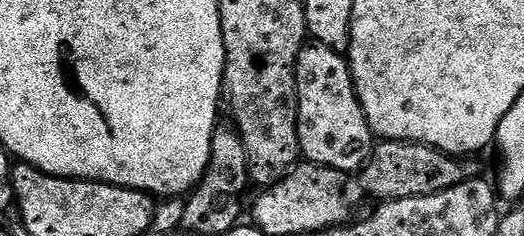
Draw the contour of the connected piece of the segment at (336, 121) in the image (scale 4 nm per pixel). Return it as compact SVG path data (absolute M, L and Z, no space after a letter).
M307 42L296 61L296 89L301 154L311 163L337 171L354 173L365 167L374 154L376 136L364 117L347 56L328 49L328 45Z

